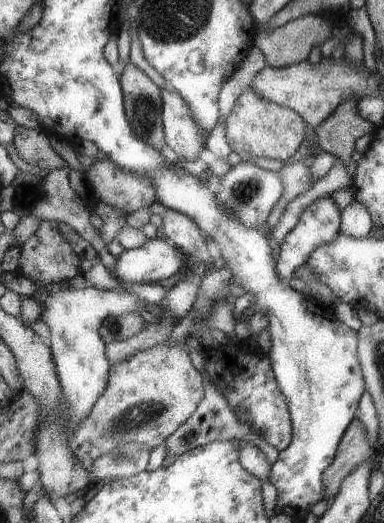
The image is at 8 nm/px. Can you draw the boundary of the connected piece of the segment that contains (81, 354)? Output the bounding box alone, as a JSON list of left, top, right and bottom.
[31,283,153,435]

